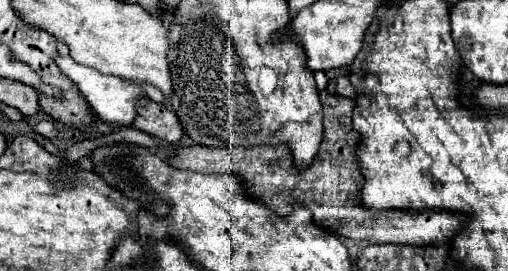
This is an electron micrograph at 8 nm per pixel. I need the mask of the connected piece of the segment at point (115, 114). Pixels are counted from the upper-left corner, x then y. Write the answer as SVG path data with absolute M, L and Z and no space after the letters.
M57 56L55 58L57 66L61 68L61 72L65 76L69 76L77 88L81 90L81 94L87 98L89 106L93 108L93 112L103 120L103 122L115 122L115 124L123 124L123 126L129 126L135 116L137 116L137 110L135 110L135 102L137 102L137 96L143 96L143 90L139 86L133 86L131 82L127 80L121 80L117 76L107 76L107 74L101 74L89 66L81 66L77 64L71 56Z

